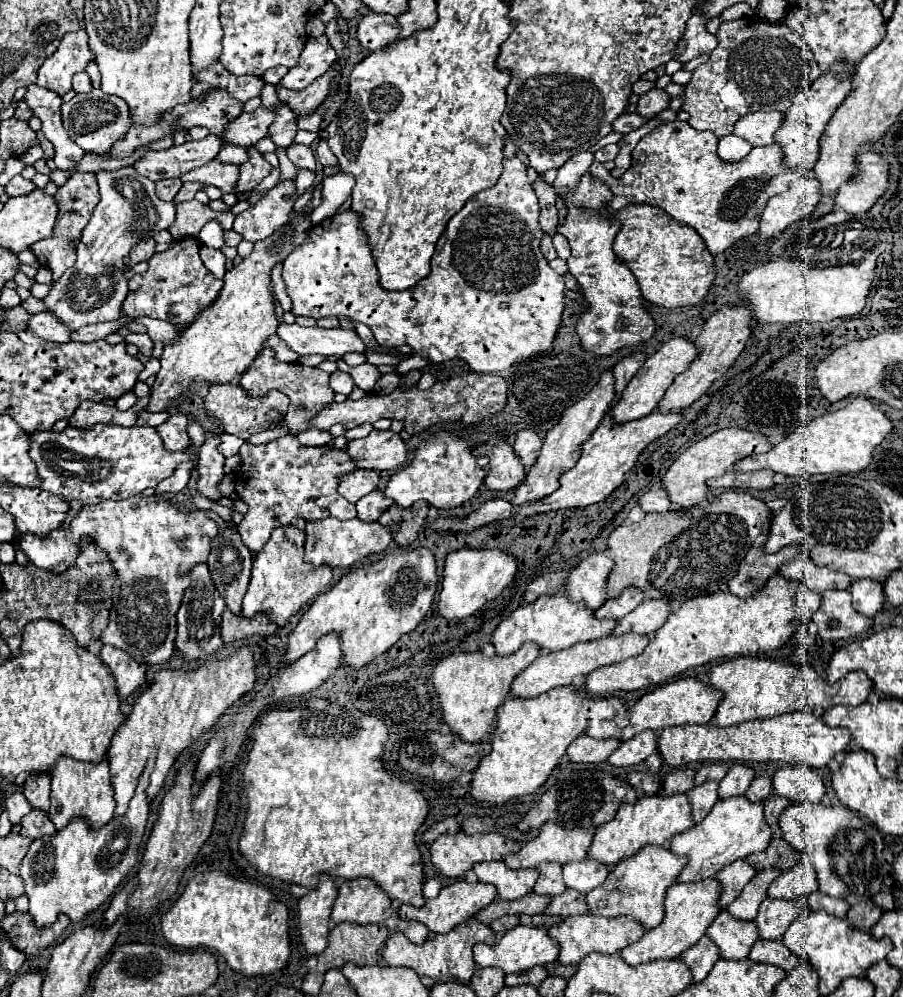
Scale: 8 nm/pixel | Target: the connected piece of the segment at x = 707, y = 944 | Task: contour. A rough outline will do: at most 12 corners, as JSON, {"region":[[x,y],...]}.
{"region":[[709,937],[681,953],[679,959],[703,981],[721,959]]}

